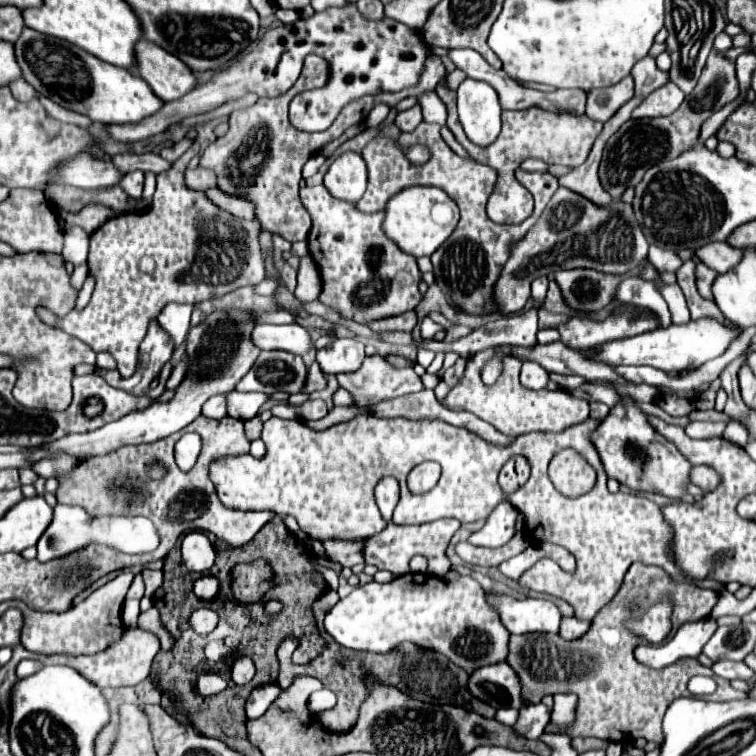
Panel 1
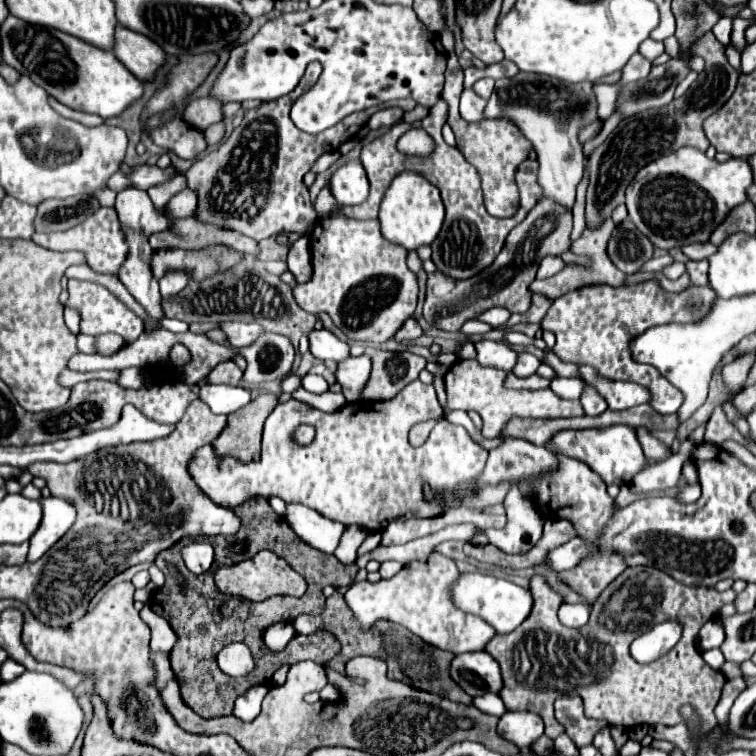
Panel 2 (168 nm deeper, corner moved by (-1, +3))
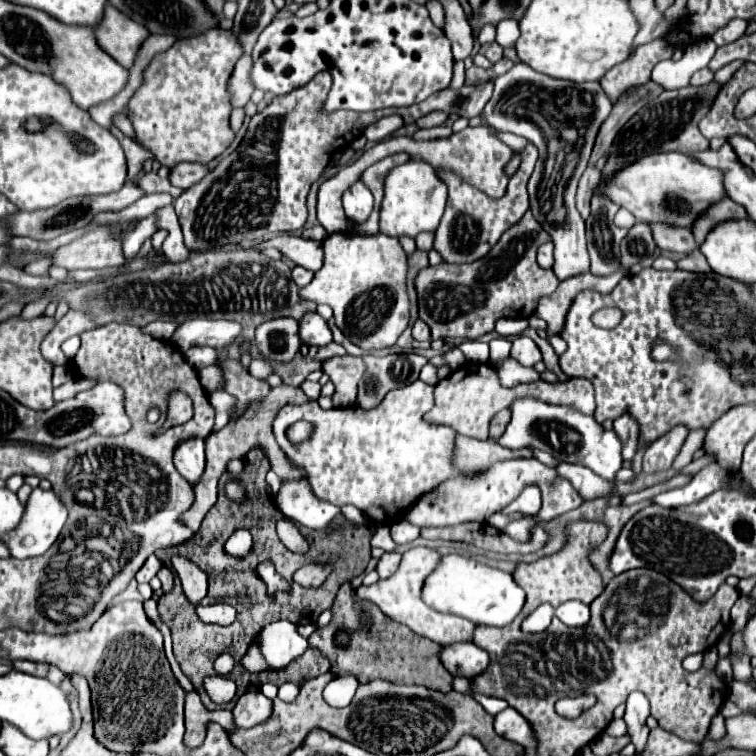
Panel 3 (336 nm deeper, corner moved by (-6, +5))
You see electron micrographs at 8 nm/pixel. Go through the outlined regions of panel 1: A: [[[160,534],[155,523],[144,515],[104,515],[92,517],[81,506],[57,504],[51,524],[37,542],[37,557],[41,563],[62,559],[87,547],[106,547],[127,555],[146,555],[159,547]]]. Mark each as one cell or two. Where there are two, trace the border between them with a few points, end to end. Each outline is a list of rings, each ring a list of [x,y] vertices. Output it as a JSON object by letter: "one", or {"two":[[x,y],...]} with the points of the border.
{"A":"one"}

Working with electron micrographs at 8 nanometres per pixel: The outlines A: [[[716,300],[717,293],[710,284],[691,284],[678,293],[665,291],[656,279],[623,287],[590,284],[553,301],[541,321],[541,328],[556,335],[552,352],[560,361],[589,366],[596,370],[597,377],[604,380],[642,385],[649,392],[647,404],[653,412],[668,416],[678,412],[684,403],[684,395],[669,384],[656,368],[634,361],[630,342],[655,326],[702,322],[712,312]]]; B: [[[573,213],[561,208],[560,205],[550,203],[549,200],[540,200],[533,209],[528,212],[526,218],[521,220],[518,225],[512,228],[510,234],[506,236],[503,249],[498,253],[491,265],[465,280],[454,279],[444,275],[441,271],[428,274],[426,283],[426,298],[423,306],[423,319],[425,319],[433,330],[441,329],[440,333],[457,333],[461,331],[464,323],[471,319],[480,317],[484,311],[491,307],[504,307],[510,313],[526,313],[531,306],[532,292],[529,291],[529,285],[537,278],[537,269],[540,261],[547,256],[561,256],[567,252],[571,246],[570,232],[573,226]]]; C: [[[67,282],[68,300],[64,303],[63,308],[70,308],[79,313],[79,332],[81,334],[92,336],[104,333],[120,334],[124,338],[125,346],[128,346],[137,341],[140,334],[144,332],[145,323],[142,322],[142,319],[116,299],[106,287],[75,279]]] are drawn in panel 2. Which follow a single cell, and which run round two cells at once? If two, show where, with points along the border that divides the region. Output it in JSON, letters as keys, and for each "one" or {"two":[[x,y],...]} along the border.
{"A":"one","B":"one","C":"one"}

